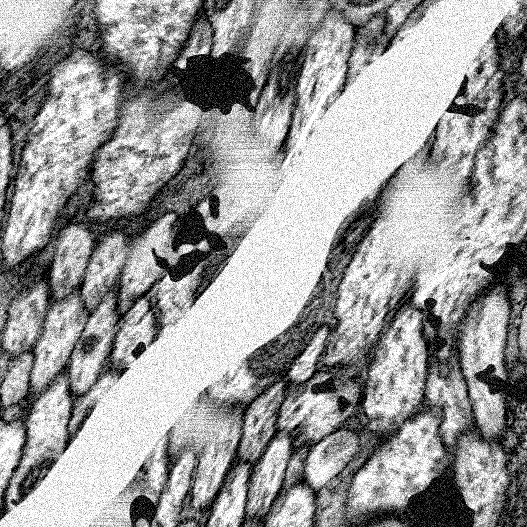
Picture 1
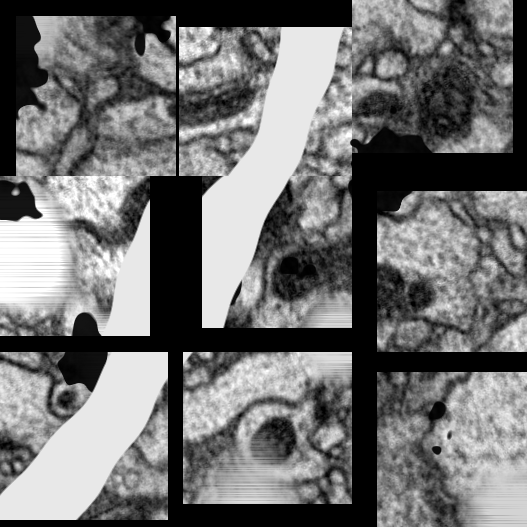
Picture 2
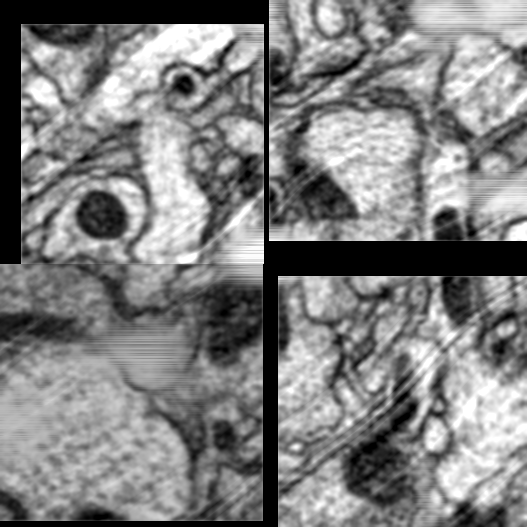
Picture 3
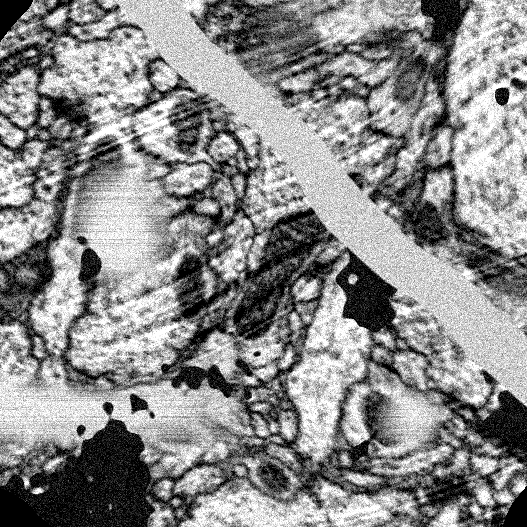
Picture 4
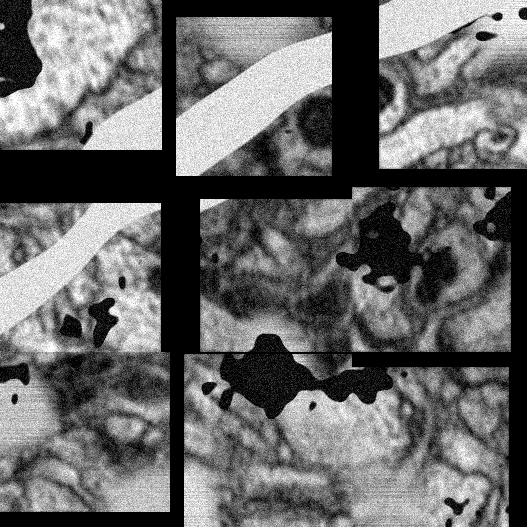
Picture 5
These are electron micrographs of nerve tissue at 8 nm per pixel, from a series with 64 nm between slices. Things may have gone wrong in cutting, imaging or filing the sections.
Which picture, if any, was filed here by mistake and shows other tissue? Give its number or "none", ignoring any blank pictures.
1

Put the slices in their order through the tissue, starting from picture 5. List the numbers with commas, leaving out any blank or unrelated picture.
5, 2, 3, 4

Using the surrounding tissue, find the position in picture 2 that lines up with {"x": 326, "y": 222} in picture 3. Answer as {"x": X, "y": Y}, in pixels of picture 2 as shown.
{"x": 294, "y": 195}

